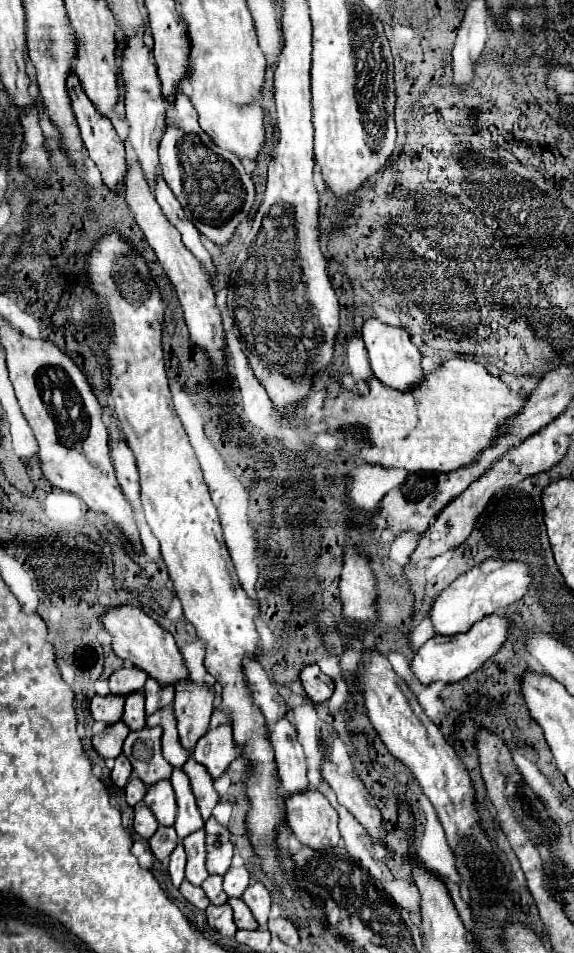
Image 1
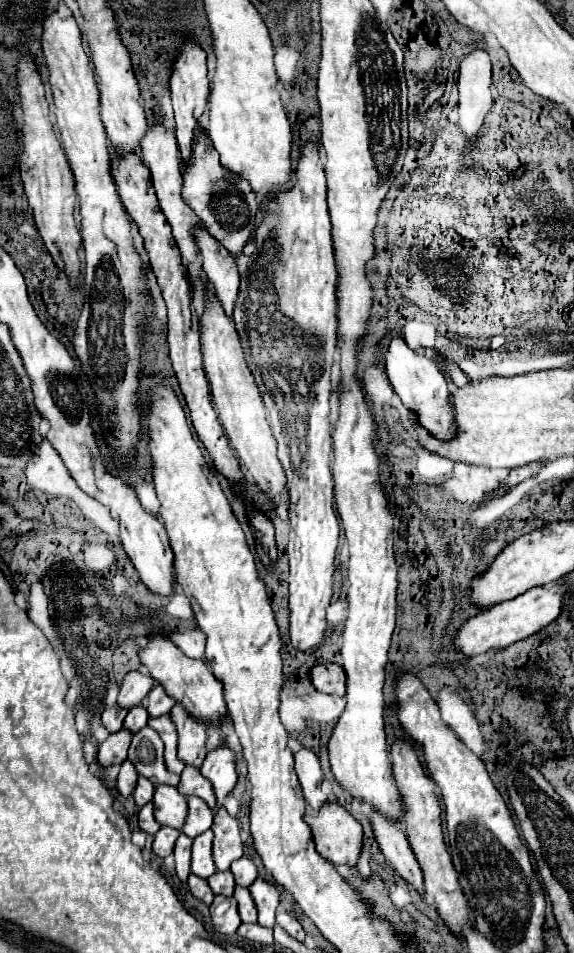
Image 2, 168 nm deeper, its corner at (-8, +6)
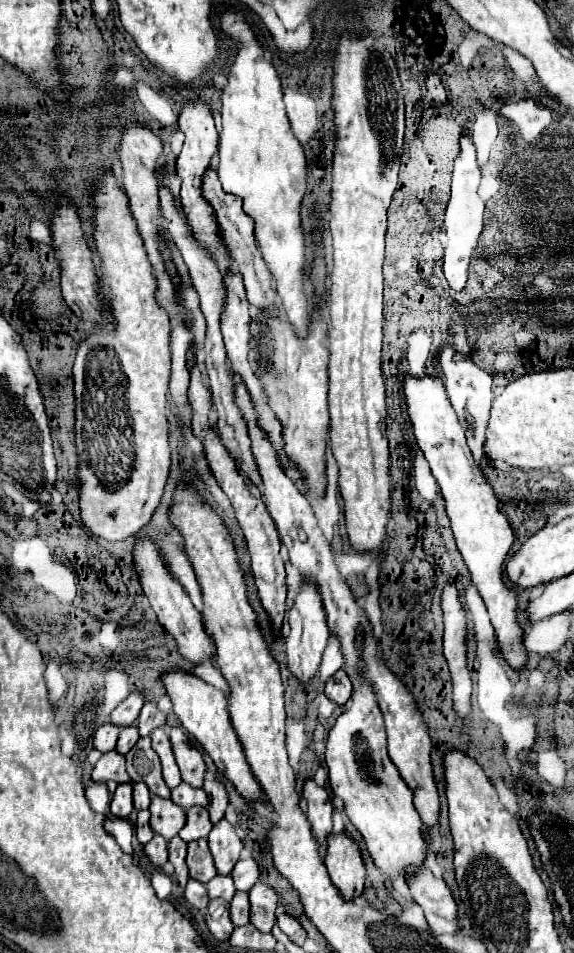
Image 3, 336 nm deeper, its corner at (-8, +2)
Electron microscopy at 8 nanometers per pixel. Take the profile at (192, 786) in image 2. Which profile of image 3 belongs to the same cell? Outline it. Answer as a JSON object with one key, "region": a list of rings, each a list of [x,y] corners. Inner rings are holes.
{"region":[[[181,782],[177,788],[171,790],[171,800],[173,804],[181,806],[181,808],[191,808],[191,806],[207,806],[209,798],[205,796],[205,792],[199,788],[189,788],[185,782]]]}

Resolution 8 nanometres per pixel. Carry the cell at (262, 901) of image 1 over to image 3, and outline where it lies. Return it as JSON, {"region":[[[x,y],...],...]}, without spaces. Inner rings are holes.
{"region":[[[257,882],[249,890],[251,904],[251,924],[259,932],[271,932],[275,924],[275,908],[277,908],[277,892],[261,882]]]}

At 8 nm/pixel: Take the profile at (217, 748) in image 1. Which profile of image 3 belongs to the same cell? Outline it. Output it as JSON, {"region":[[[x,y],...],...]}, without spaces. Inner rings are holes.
{"region":[[[213,780],[213,782],[205,782],[203,784],[203,790],[207,792],[207,796],[209,796],[209,806],[207,806],[207,810],[209,810],[209,820],[213,822],[213,824],[217,824],[221,818],[223,818],[223,814],[225,814],[225,808],[227,808],[227,790],[225,790],[225,786],[221,784],[221,782],[217,782],[217,780]]]}

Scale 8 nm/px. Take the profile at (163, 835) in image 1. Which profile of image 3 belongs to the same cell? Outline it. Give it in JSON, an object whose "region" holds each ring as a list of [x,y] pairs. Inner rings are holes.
{"region":[[[155,834],[153,840],[143,846],[143,852],[155,868],[161,868],[167,862],[167,840]]]}

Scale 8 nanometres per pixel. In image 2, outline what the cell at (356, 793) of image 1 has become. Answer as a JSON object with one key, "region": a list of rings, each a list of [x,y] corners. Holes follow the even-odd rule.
{"region":[[[373,810],[369,816],[375,840],[389,864],[393,864],[395,872],[413,884],[423,894],[423,872],[411,852],[411,846],[405,838],[403,824],[397,820],[389,820],[385,814]]]}

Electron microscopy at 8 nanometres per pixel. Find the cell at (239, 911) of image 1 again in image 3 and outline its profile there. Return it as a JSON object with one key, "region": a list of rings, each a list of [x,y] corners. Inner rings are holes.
{"region":[[[235,892],[233,900],[229,902],[231,908],[231,922],[235,926],[245,926],[249,924],[249,898],[247,898],[247,892]]]}

